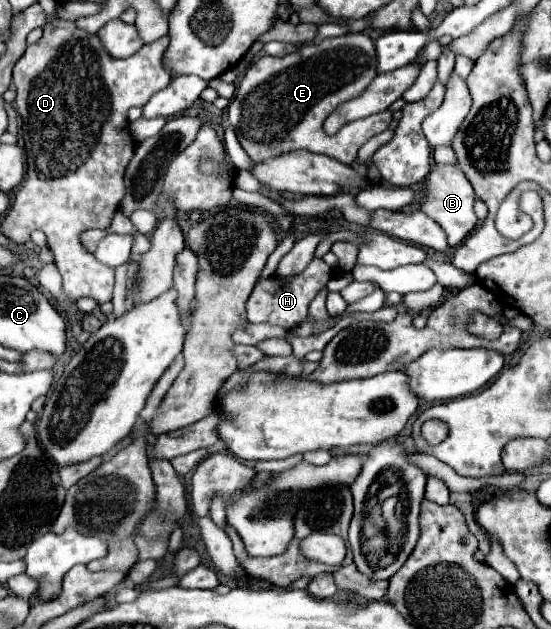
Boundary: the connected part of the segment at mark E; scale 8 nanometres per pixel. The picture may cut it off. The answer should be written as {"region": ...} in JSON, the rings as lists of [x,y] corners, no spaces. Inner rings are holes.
{"region":[[[368,34],[326,38],[320,44],[300,46],[300,50],[284,58],[266,54],[248,66],[242,86],[238,86],[236,96],[232,98],[228,106],[230,126],[254,162],[304,148],[336,158],[342,164],[352,164],[358,148],[368,138],[388,128],[392,114],[382,112],[358,122],[350,122],[334,136],[324,134],[322,122],[340,102],[358,96],[374,76],[376,50]]]}

